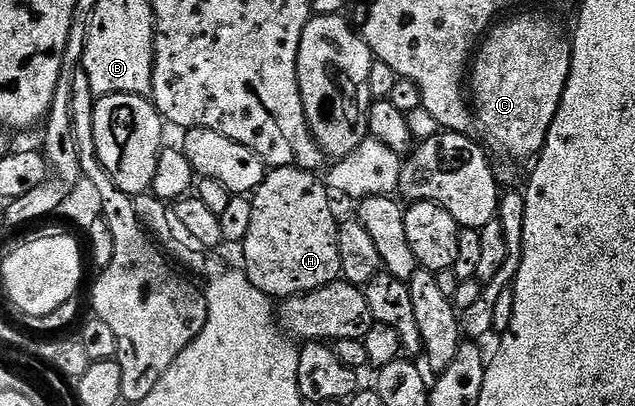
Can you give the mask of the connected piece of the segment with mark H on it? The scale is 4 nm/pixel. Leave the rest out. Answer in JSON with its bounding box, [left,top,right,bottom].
[242,166,341,300]

